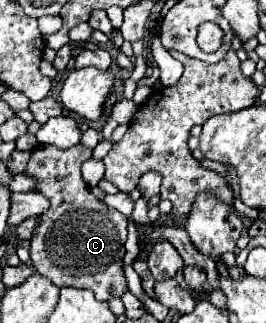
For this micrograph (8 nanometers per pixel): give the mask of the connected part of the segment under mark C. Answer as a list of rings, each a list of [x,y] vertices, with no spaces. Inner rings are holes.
[[[82,143],[70,149],[38,145],[32,151],[24,173],[36,181],[36,191],[50,201],[50,207],[38,215],[38,227],[30,239],[30,259],[34,269],[58,287],[90,289],[100,301],[108,301],[128,291],[122,271],[128,217],[90,193],[80,173],[82,163],[90,157],[92,149]]]

